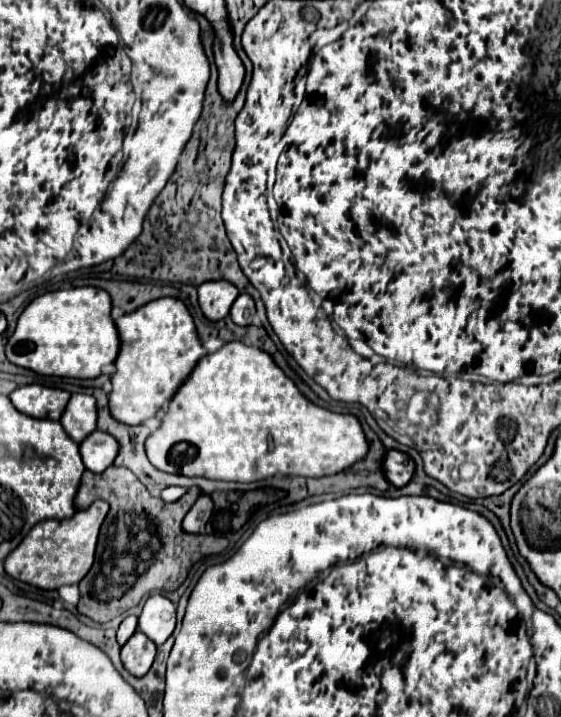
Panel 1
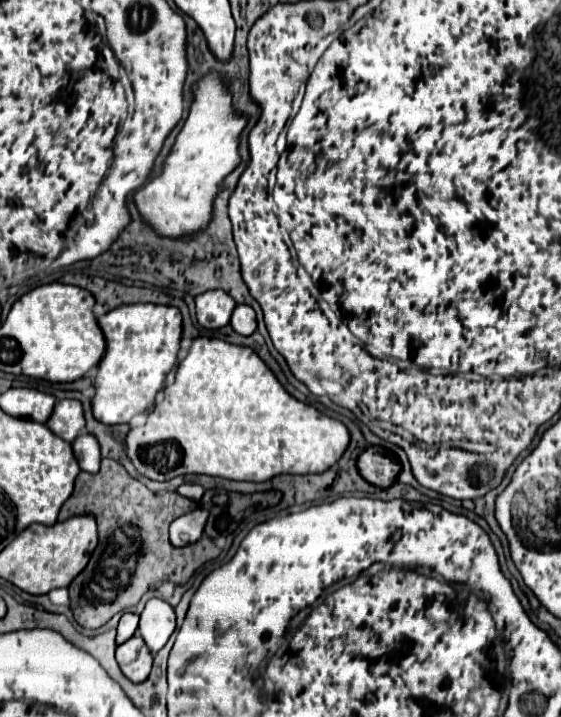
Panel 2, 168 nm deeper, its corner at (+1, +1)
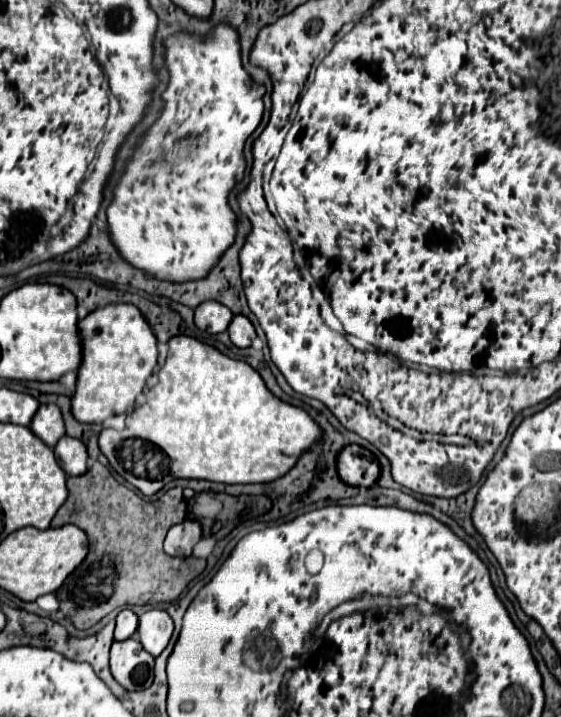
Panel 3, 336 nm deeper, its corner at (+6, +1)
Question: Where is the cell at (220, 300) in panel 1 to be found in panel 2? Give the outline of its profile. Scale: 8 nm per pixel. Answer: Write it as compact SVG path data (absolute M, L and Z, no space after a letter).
M210 291L196 297L196 317L204 329L220 329L228 325L234 311L234 299L224 291Z

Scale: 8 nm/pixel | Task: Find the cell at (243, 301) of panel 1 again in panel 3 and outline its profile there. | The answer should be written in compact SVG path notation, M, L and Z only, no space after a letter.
M241 313L233 317L227 331L229 331L229 337L231 337L233 345L237 345L237 347L249 347L255 339L255 329L253 329L251 321Z

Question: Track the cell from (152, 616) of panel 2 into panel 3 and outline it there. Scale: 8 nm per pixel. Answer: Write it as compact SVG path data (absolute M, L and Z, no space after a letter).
M149 609L139 617L139 641L147 653L157 657L173 635L173 621L163 609Z

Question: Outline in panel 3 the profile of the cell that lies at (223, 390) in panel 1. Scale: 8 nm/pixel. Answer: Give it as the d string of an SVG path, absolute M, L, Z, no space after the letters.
M177 335L177 337L171 337L169 341L169 355L167 355L167 361L165 365L159 369L159 381L155 387L151 387L149 391L145 391L143 399L139 401L137 409L127 415L125 419L125 427L119 431L119 429L103 429L101 435L99 435L99 449L103 451L103 455L109 459L111 467L125 479L129 481L133 487L137 487L143 495L153 495L157 493L161 487L167 485L167 481L171 479L177 479L177 477L183 477L183 479L207 479L207 481L217 481L217 483L231 483L231 485L237 485L237 483L269 483L269 481L275 481L279 477L283 477L297 461L299 457L305 453L305 451L311 451L315 445L319 445L321 441L321 435L323 435L323 429L309 417L307 411L303 411L301 407L295 407L295 405L289 405L285 401L281 401L279 397L275 397L265 381L261 379L261 375L247 363L243 361L235 361L235 359L229 359L227 355L223 355L221 351L217 351L215 347L207 345L207 343L201 343L199 339L195 337L189 337L189 335Z

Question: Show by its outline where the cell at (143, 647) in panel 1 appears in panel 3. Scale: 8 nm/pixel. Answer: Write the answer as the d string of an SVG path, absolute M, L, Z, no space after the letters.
M135 637L113 641L111 673L127 691L147 689L153 683L153 657Z

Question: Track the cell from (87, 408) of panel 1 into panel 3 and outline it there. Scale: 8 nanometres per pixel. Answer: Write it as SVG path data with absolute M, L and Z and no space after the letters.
M55 403L41 405L29 427L49 447L55 447L55 443L65 435L63 415L61 415L61 409Z

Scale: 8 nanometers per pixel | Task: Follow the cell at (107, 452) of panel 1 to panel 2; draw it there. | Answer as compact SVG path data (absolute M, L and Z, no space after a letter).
M86 433L86 435L76 437L72 443L72 451L74 451L74 457L76 457L82 471L98 473L98 469L100 469L100 445L94 439L94 435Z

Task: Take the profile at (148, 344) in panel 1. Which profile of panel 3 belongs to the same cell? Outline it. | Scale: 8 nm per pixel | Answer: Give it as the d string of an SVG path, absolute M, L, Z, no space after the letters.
M107 305L89 313L81 323L83 361L77 375L71 411L79 423L103 423L111 415L127 413L143 393L157 365L157 337L135 305Z

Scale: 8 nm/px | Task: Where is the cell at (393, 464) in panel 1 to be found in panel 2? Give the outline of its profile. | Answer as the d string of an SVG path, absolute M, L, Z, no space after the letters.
M368 447L358 455L358 473L376 487L390 487L398 473L400 465L388 457L388 453L382 447Z

